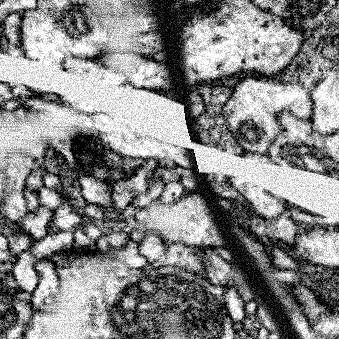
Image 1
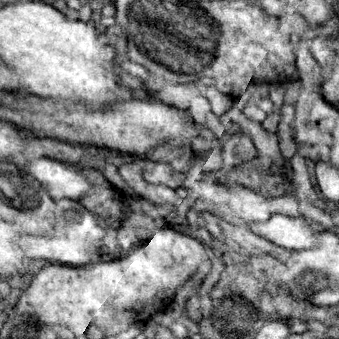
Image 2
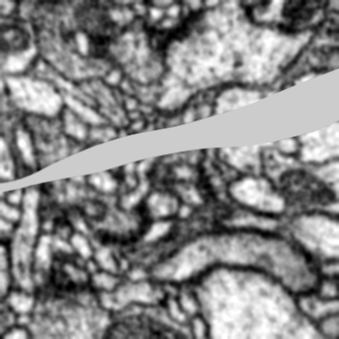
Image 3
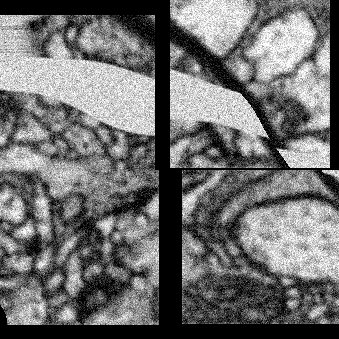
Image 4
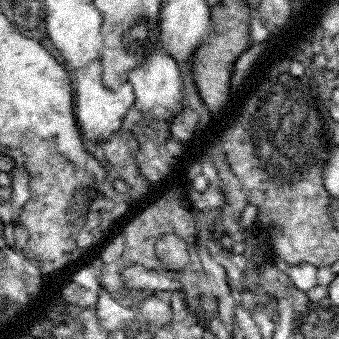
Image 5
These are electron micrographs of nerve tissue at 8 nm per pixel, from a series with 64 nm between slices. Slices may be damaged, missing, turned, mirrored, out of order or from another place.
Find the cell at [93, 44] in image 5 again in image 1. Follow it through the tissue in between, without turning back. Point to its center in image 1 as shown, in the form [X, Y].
[337, 99]

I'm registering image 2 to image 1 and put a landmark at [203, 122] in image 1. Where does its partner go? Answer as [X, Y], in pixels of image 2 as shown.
[115, 220]

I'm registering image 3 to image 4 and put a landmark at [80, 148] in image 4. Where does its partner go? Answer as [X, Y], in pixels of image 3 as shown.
[92, 107]

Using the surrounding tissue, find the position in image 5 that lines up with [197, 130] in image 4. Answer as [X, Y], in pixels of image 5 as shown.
[135, 144]

